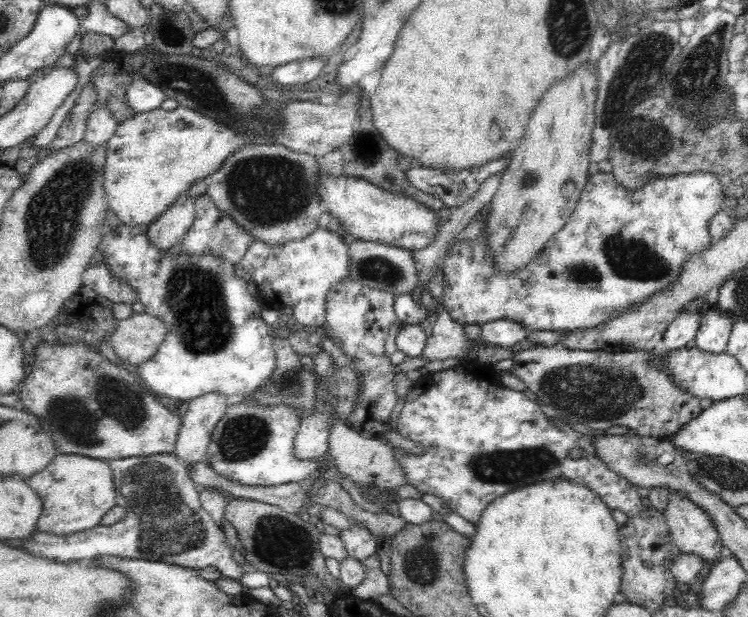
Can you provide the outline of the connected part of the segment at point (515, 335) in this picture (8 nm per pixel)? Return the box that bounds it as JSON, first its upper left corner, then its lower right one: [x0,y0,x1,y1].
[479,320,532,348]

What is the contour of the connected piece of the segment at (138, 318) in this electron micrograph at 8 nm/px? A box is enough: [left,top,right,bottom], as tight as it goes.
[108,314,166,369]

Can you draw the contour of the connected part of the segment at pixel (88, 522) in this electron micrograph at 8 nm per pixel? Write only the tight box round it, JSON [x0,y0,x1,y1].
[30,454,117,536]

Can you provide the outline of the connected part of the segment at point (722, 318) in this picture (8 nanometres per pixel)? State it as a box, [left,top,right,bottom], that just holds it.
[696,307,732,354]

